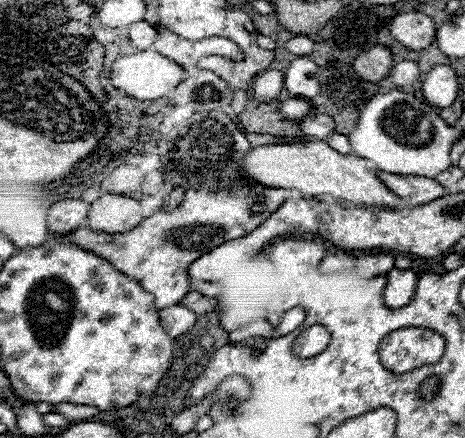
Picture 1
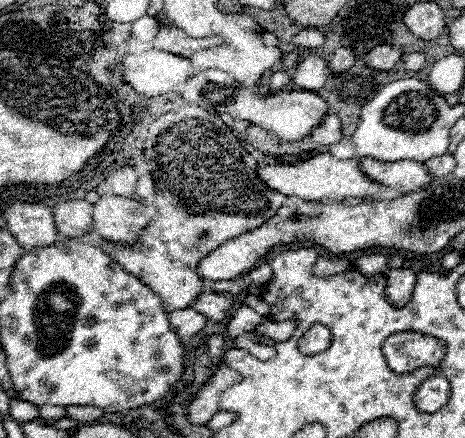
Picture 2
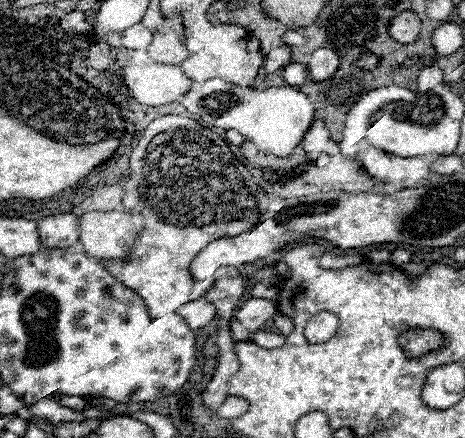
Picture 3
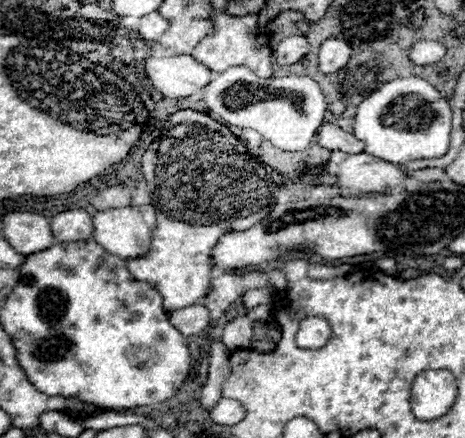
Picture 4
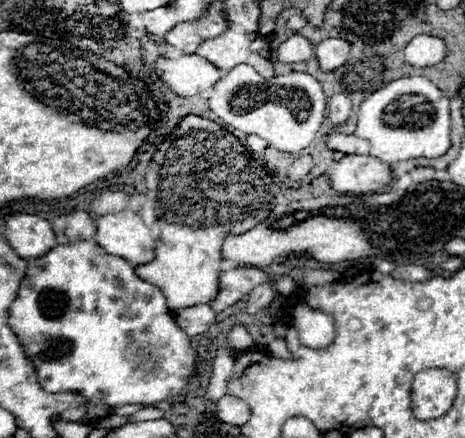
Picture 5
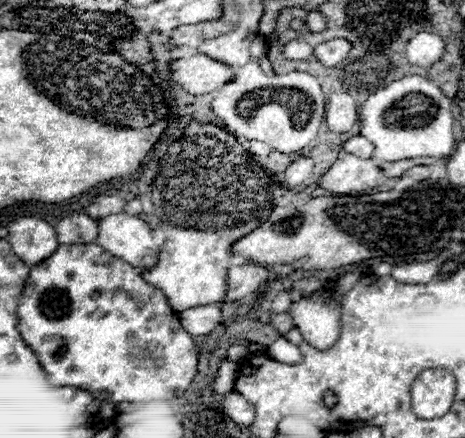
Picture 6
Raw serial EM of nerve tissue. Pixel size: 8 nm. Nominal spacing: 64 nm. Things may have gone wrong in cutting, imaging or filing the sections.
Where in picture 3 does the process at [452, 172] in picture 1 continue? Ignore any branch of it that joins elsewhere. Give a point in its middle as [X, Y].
[450, 165]

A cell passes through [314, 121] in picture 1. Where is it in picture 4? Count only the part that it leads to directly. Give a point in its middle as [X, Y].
[330, 136]

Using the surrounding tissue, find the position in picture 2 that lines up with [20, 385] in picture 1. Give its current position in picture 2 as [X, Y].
[18, 389]

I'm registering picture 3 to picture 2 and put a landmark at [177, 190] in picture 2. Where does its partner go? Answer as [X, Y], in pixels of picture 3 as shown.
[166, 197]

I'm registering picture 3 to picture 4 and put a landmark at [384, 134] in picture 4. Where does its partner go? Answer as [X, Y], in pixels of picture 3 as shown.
[395, 126]

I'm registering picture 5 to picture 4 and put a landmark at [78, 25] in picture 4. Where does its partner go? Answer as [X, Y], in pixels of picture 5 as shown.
[78, 25]

